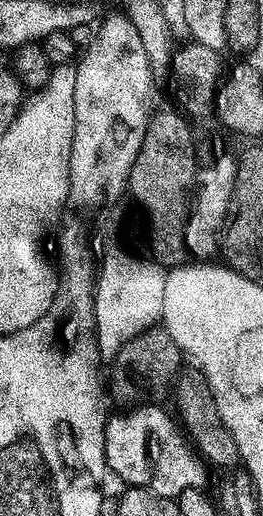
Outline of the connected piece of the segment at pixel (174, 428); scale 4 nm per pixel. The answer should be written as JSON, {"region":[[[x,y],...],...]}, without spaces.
{"region":[[[147,403],[145,406],[135,407],[127,416],[111,415],[106,422],[106,466],[123,480],[123,485],[135,488],[149,488],[157,496],[176,498],[185,488],[205,489],[207,465],[192,447],[183,429],[176,423],[173,415],[166,416],[166,412],[156,405]]]}

